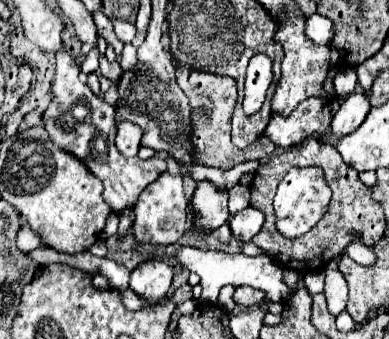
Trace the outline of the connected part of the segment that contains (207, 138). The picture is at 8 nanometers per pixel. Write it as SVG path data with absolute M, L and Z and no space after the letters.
M177 66L177 82L193 106L191 140L195 144L195 162L199 162L203 166L215 166L221 170L229 170L247 160L263 160L275 150L275 144L267 136L259 138L257 142L253 142L249 148L243 148L243 150L231 142L231 112L233 112L235 100L237 100L237 88L235 88L233 78L215 76L215 74Z

